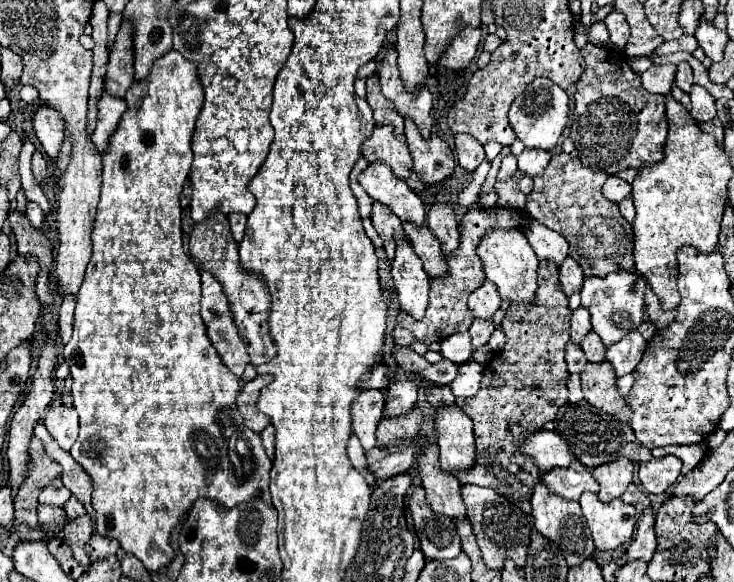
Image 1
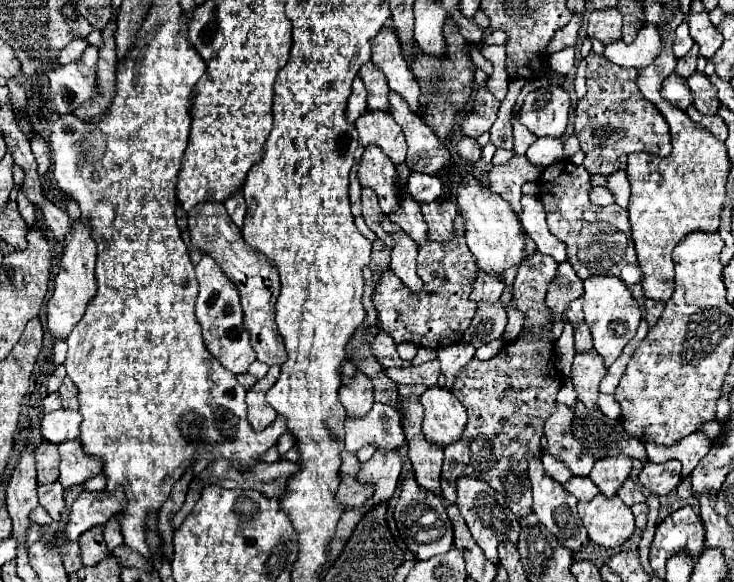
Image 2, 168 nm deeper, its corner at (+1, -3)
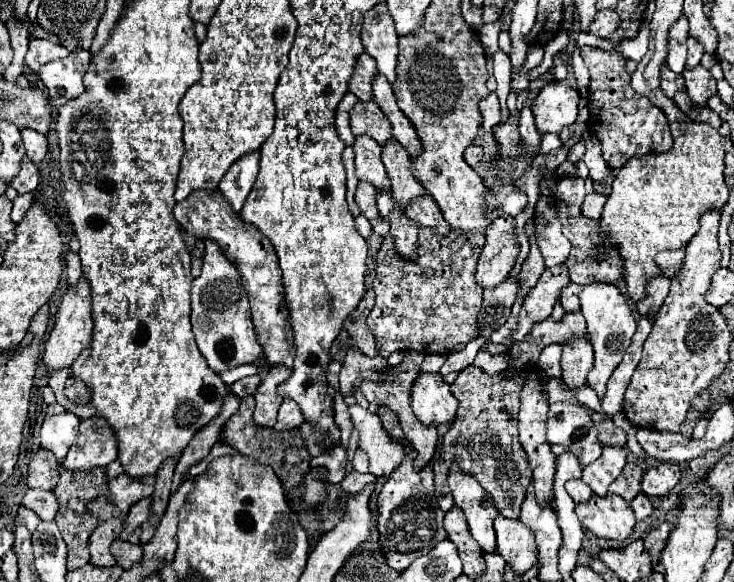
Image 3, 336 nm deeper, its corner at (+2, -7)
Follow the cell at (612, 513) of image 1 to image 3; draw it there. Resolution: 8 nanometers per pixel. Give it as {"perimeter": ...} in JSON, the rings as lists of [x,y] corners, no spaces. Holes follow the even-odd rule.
{"perimeter":[[[614,493],[606,497],[594,495],[588,503],[576,505],[576,515],[582,527],[594,533],[596,537],[612,539],[620,543],[630,537],[636,525],[630,505]]]}

